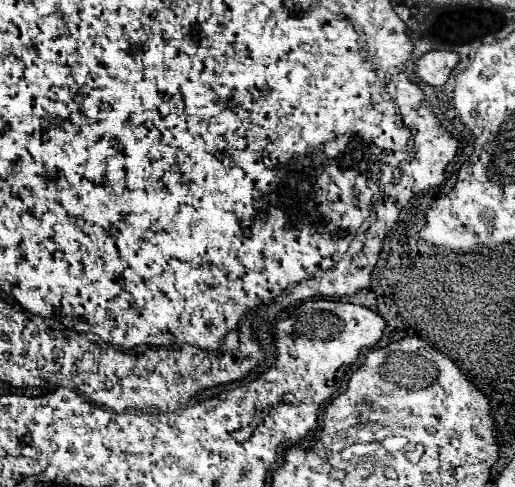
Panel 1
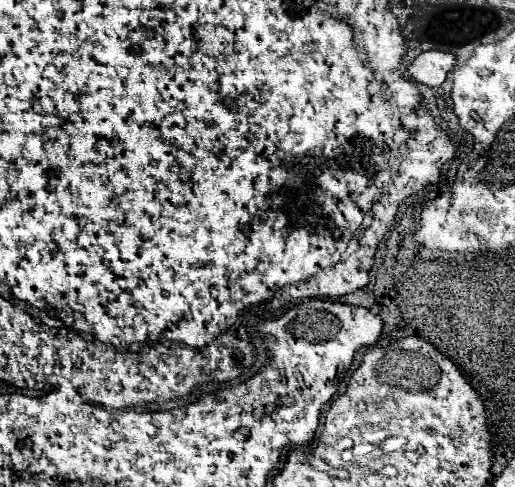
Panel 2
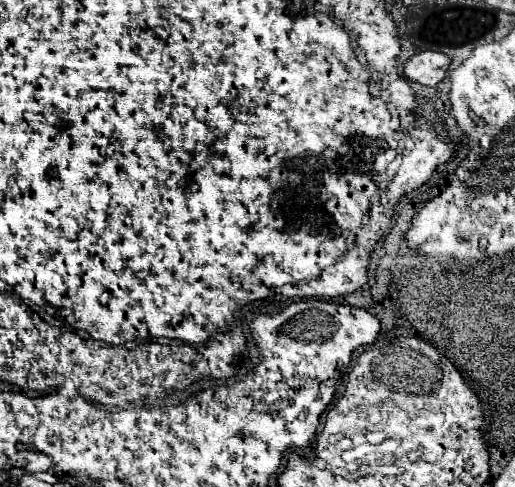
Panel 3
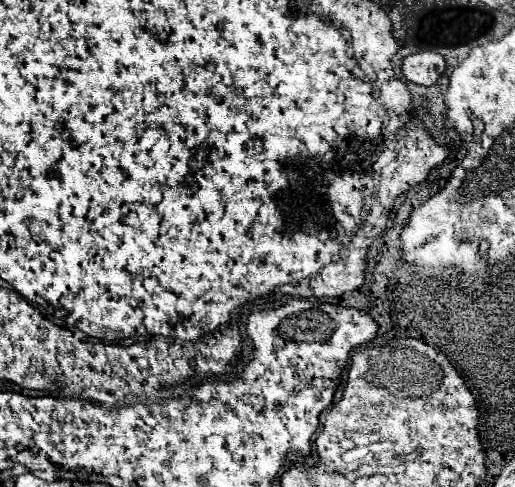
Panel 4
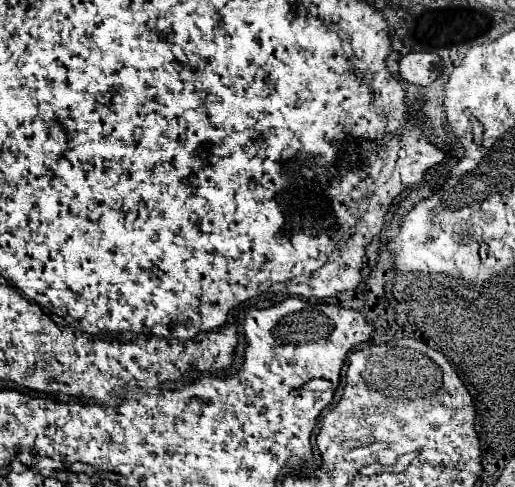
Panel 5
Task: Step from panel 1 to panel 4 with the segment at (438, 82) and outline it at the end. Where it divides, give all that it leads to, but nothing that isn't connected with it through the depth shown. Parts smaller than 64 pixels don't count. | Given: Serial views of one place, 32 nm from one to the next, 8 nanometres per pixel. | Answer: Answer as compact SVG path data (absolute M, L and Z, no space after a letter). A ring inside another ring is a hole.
M418 52L404 60L402 74L406 80L422 86L432 86L446 70L446 60L436 52Z

